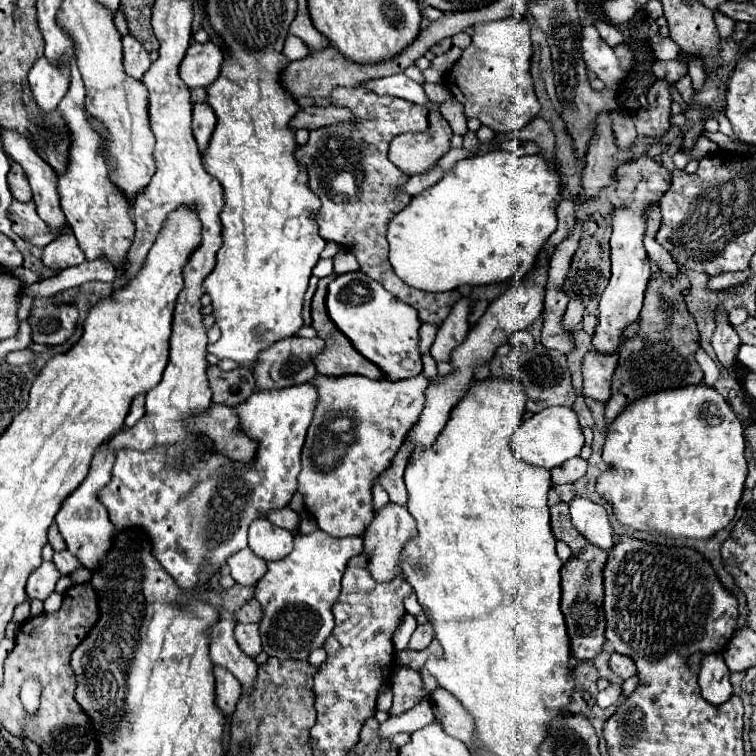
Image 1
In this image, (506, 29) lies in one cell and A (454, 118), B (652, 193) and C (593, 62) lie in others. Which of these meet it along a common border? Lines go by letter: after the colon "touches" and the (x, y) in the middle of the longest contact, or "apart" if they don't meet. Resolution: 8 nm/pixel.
A: touches (461, 106)
B: apart
C: apart

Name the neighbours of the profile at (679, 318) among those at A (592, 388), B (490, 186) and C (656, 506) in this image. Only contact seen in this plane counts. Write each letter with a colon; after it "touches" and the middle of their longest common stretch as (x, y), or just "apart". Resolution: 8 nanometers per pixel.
A: touches (612, 379)
B: apart
C: touches (650, 393)

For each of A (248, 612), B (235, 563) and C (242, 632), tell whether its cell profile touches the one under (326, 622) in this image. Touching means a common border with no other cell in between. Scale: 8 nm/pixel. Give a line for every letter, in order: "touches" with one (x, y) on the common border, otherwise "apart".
A: touches (260, 607)
B: touches (263, 575)
C: touches (259, 636)

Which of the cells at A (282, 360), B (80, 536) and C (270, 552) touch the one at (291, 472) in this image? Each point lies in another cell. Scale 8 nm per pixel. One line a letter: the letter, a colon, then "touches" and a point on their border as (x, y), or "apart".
A: touches (282, 388)
B: touches (100, 492)
C: touches (248, 528)

